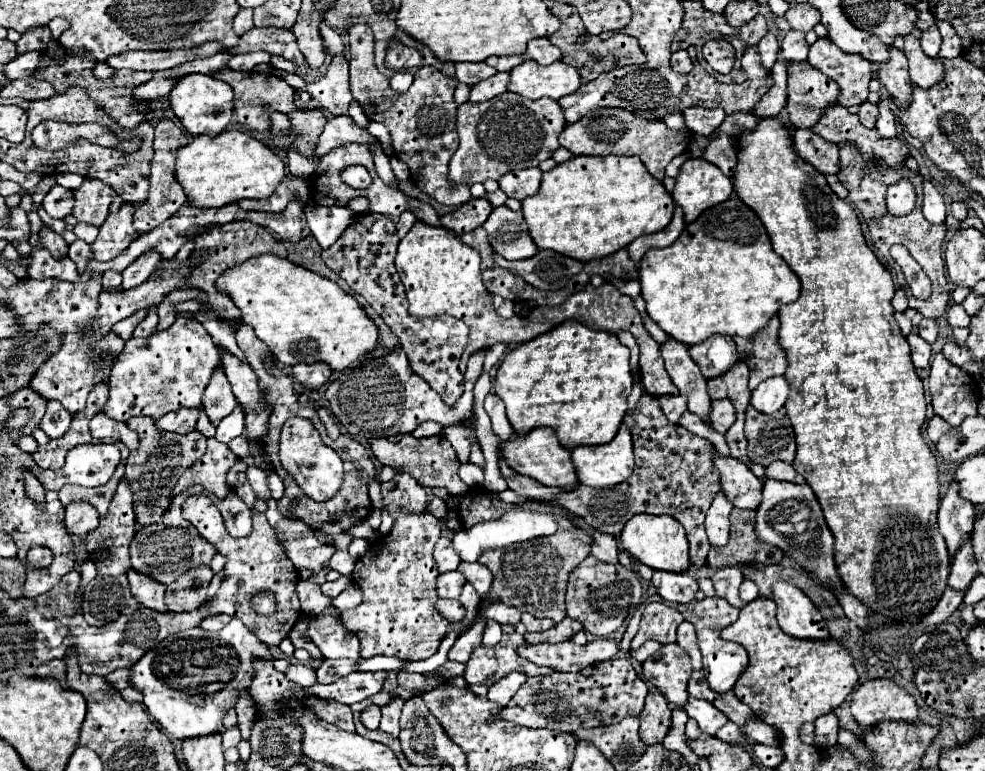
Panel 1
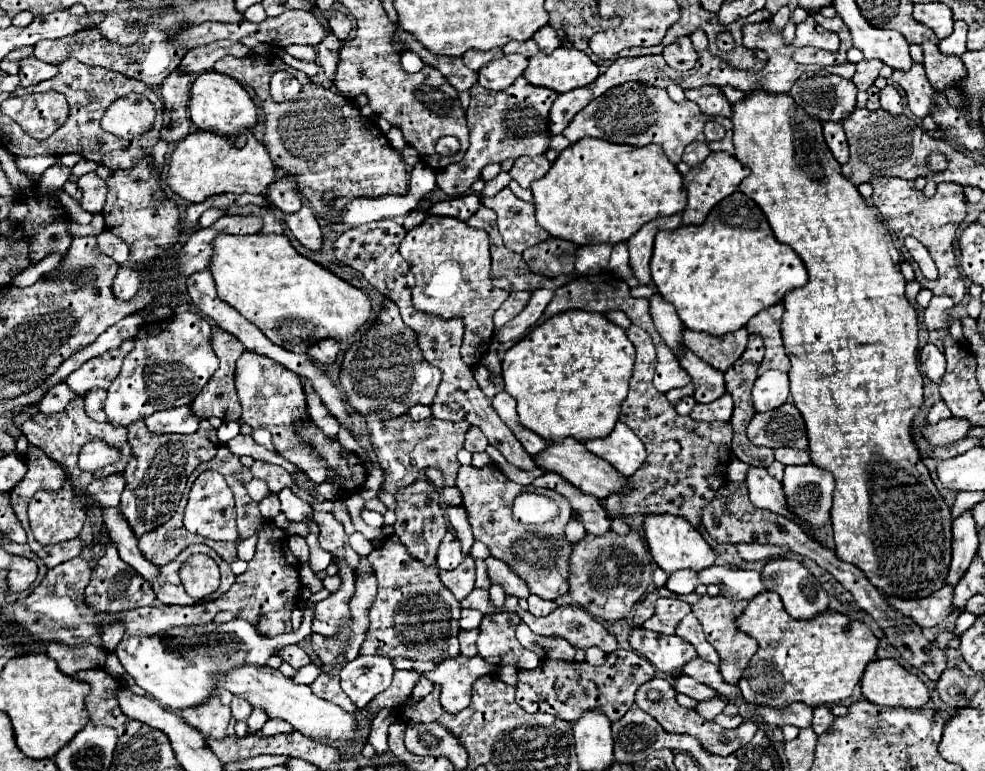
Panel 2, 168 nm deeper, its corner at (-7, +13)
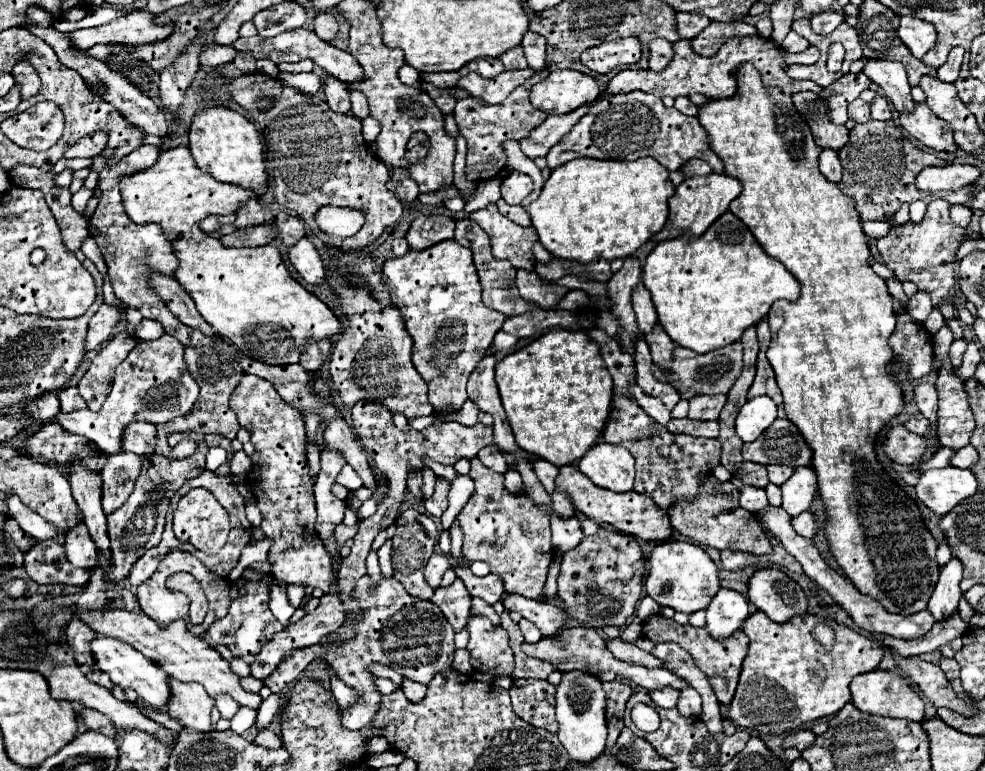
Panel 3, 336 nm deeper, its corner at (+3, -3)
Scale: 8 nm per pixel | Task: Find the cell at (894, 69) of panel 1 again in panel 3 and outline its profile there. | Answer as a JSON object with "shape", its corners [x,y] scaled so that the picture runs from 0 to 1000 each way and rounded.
{"shape":[[[930,135],[928,145],[920,145],[914,150],[914,161],[922,169],[938,189],[952,197],[971,197],[973,189],[966,176],[966,166],[962,158],[948,150],[948,145],[940,135]]]}

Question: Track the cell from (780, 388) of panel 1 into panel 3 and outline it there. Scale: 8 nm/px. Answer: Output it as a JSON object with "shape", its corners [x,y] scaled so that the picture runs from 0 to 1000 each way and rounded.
{"shape":[[[770,514],[759,519],[747,540],[747,563],[753,573],[768,571],[786,545],[788,545],[788,524],[780,514]]]}

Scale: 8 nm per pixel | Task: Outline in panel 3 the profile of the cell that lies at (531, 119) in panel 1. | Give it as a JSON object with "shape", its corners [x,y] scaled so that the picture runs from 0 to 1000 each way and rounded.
{"shape":[[[554,88],[552,93],[544,93],[540,101],[536,101],[528,114],[524,114],[512,132],[508,135],[491,135],[489,130],[483,130],[481,125],[465,130],[463,140],[461,140],[461,153],[465,161],[467,174],[473,179],[475,184],[475,202],[473,202],[473,228],[475,233],[481,236],[489,236],[489,233],[497,233],[504,226],[508,226],[508,220],[514,215],[514,200],[510,195],[510,184],[516,179],[528,182],[532,176],[538,174],[540,166],[544,166],[546,161],[550,161],[554,156],[554,145],[542,140],[536,130],[536,119],[538,114],[552,104],[558,96],[558,91]]]}

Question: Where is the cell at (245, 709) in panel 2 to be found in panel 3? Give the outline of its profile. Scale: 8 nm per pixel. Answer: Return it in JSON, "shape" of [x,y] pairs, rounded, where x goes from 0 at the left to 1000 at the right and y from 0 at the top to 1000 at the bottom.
{"shape":[[[221,903],[219,905],[219,918],[221,918],[221,923],[225,926],[225,931],[236,931],[240,923],[242,923],[242,918],[244,918],[244,913],[240,913],[234,903]]]}

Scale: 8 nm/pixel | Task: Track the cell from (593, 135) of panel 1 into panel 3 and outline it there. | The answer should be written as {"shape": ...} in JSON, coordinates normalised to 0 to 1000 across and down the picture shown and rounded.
{"shape":[[[613,119],[605,135],[599,137],[583,166],[554,200],[556,218],[562,220],[583,205],[615,205],[615,208],[648,208],[662,202],[678,220],[688,220],[703,205],[717,208],[727,226],[733,226],[733,208],[721,195],[717,171],[709,153],[696,150],[686,140],[676,140],[670,127],[654,119],[619,122]]]}

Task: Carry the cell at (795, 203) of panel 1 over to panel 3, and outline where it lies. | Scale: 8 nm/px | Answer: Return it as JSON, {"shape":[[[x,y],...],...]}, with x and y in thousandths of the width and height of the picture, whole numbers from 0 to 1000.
{"shape":[[[753,83],[753,86],[747,88],[747,109],[749,112],[747,112],[745,125],[733,127],[733,130],[719,130],[717,135],[713,135],[711,145],[709,145],[709,156],[711,156],[713,166],[719,171],[719,184],[721,184],[723,197],[727,197],[727,202],[733,205],[733,210],[735,210],[735,226],[753,236],[753,252],[745,262],[741,262],[741,275],[747,278],[761,296],[761,301],[768,306],[772,319],[776,319],[780,332],[786,332],[786,335],[790,335],[792,340],[798,342],[798,348],[810,361],[810,366],[814,371],[814,381],[812,381],[810,389],[806,389],[806,392],[790,389],[782,399],[780,420],[782,420],[782,428],[784,428],[784,444],[782,444],[782,451],[780,451],[778,459],[780,459],[780,467],[782,467],[782,472],[788,482],[788,493],[790,493],[790,501],[792,501],[794,514],[796,514],[796,532],[798,532],[800,545],[804,545],[812,555],[820,578],[826,584],[824,607],[830,615],[830,630],[832,630],[832,641],[835,641],[839,667],[841,667],[837,685],[839,685],[839,695],[841,695],[845,719],[847,719],[849,729],[853,732],[853,737],[857,739],[857,744],[863,750],[863,755],[871,763],[871,768],[875,768],[879,773],[885,773],[889,781],[893,781],[906,796],[916,796],[916,799],[930,796],[930,794],[940,789],[940,783],[942,783],[942,778],[948,768],[950,752],[952,752],[954,739],[952,739],[952,732],[950,732],[950,703],[948,703],[946,693],[942,690],[942,685],[938,682],[930,651],[902,620],[902,615],[895,610],[893,599],[889,597],[889,586],[887,586],[889,563],[895,558],[895,553],[899,547],[904,547],[908,540],[912,540],[918,532],[914,498],[908,495],[908,488],[902,482],[902,475],[906,470],[906,451],[902,446],[902,438],[906,436],[908,423],[910,423],[910,405],[908,405],[906,384],[899,374],[899,366],[893,358],[889,358],[887,350],[881,342],[881,332],[883,332],[881,309],[875,298],[875,285],[873,285],[873,278],[867,270],[867,259],[863,254],[855,252],[853,244],[849,239],[841,236],[835,228],[835,223],[830,220],[830,202],[832,202],[835,195],[826,184],[826,176],[824,176],[818,156],[806,140],[804,125],[796,122],[792,114],[776,112],[772,93],[763,83]]]}

